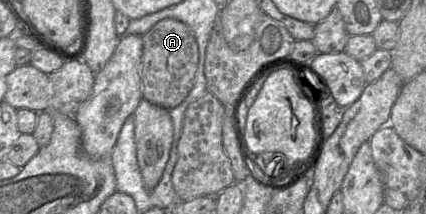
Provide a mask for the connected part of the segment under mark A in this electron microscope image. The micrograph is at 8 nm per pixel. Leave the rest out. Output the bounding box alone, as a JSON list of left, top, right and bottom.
[141,18,199,110]

